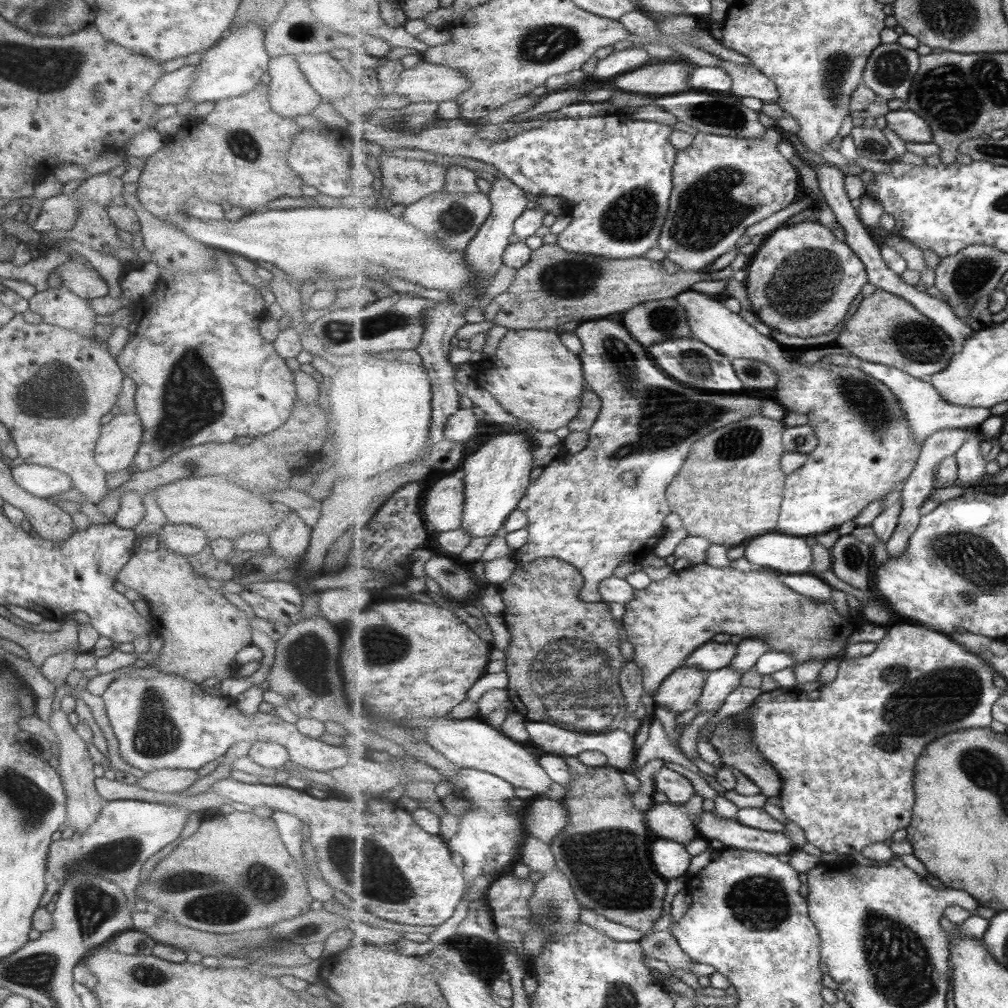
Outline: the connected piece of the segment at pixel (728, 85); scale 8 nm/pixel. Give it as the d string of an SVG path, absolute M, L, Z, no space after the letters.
M692 66L689 87L703 93L731 94L733 79L719 66Z

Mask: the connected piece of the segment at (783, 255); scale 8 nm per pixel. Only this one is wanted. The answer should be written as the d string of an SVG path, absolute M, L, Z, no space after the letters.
M803 220L799 224L793 224L793 226L781 226L773 233L771 233L763 245L760 246L754 253L753 261L747 268L747 277L745 278L745 284L747 287L747 296L751 302L751 310L757 313L765 324L771 326L772 329L776 329L779 332L784 332L791 336L801 336L807 338L807 336L823 336L823 334L829 334L837 328L837 324L843 322L849 314L849 308L851 304L855 302L855 298L863 292L861 288L865 284L869 284L868 270L866 264L857 256L856 251L848 245L846 241L841 242L835 238L835 234L827 226L819 224L819 222L811 222L811 220Z

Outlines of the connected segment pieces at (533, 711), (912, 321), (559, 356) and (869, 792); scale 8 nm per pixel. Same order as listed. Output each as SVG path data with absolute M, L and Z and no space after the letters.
M546 557L527 566L518 566L514 576L498 587L505 606L502 617L511 634L505 658L505 671L510 676L506 690L515 712L529 721L550 722L565 730L583 734L608 733L625 728L629 716L620 683L620 672L629 662L621 648L626 629L617 624L609 603L584 602L580 598L583 586L585 579L575 566Z
M882 289L863 298L834 345L847 348L854 359L894 366L918 379L930 379L947 369L958 352L954 340L928 316L909 301Z
M509 330L500 340L497 354L476 362L473 367L475 372L471 379L475 386L487 390L518 421L529 422L539 431L554 433L568 427L580 413L584 392L589 388L582 361L561 342L561 335L555 330Z
M904 622L889 628L885 637L873 654L864 657L842 658L838 664L837 677L821 688L821 698L809 699L799 686L791 689L779 688L761 694L741 713L750 722L750 735L758 744L759 750L780 773L784 780L781 791L782 809L789 821L802 828L806 839L823 852L834 852L846 857L854 852L862 852L869 845L892 838L901 828L908 829L912 824L916 805L916 764L920 754L928 744L946 734L961 729L985 728L991 726L994 718L992 708L1001 698L1001 690L996 686L996 670L981 656L967 650L961 643L926 625Z

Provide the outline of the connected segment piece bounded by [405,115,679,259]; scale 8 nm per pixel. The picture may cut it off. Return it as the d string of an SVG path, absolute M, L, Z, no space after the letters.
M613 115L605 119L597 117L593 119L587 118L587 120L585 118L552 118L548 122L545 122L545 124L536 126L531 130L520 130L516 132L515 136L509 138L507 142L494 143L483 140L479 136L478 129L479 127L477 126L469 126L466 122L461 121L461 118L452 119L410 136L405 141L406 147L435 153L436 156L461 156L483 161L493 165L499 171L503 171L517 186L520 186L526 192L530 192L535 196L558 196L567 200L569 206L571 206L570 215L573 218L573 223L571 223L571 226L565 232L557 235L556 243L569 252L592 254L614 259L628 259L644 256L644 254L647 254L660 241L660 236L662 235L668 213L670 212L670 198L674 189L674 166L676 165L677 154L679 153L677 148L670 142L670 138L673 136L672 132L674 131L672 126L665 126L665 124L659 124L659 122L643 122L643 120L627 120L627 122L623 122L623 120L619 120L617 116Z

